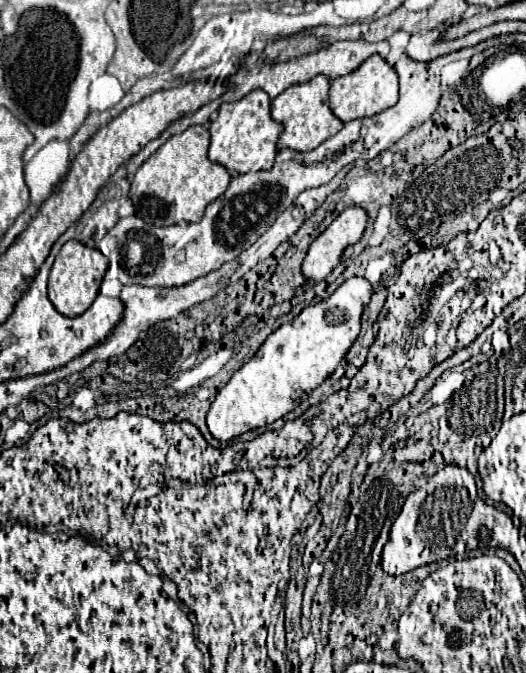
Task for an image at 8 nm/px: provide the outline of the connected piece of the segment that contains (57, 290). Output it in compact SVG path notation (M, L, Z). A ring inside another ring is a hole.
M66 241L50 269L48 299L52 301L56 311L66 317L82 315L94 303L106 269L108 269L108 259L98 249L90 249L78 241Z

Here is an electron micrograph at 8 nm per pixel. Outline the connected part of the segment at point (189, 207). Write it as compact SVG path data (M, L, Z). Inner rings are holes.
M204 125L188 127L184 133L168 139L142 167L136 171L128 197L136 207L136 215L150 225L176 225L182 221L200 221L208 203L218 199L230 185L228 171L208 161L210 133Z

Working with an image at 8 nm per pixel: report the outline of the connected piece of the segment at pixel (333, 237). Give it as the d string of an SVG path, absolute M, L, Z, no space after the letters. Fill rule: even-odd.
M348 207L342 211L326 231L310 245L302 263L302 273L308 281L322 281L340 265L346 247L356 245L368 225L368 211L362 207Z

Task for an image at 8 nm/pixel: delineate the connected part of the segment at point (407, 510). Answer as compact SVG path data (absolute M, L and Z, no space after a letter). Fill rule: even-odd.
M448 465L440 469L436 475L428 479L422 489L416 489L408 495L398 519L390 529L390 539L382 551L382 567L390 575L408 573L416 567L434 563L438 559L450 557L450 549L465 553L479 547L479 529L464 529L464 521L468 521L468 513L472 513L472 505L476 505L477 487L474 477L456 467ZM458 529L463 529L460 533ZM456 537L457 547L456 547Z

